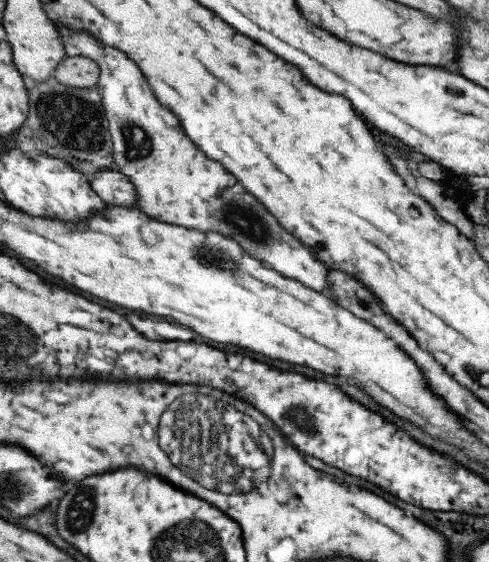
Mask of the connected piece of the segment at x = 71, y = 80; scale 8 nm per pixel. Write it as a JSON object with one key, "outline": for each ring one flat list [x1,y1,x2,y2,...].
{"outline":[[77,55,64,57,56,65,53,76,57,83,61,83,67,89,69,87,85,89,96,85,98,73,98,65,95,61]]}

